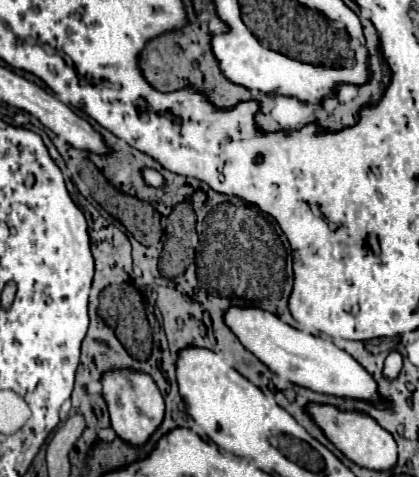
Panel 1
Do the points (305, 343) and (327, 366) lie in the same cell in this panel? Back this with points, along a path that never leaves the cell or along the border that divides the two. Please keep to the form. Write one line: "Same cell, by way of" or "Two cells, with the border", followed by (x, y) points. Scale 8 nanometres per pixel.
Same cell, by way of (318, 353)

